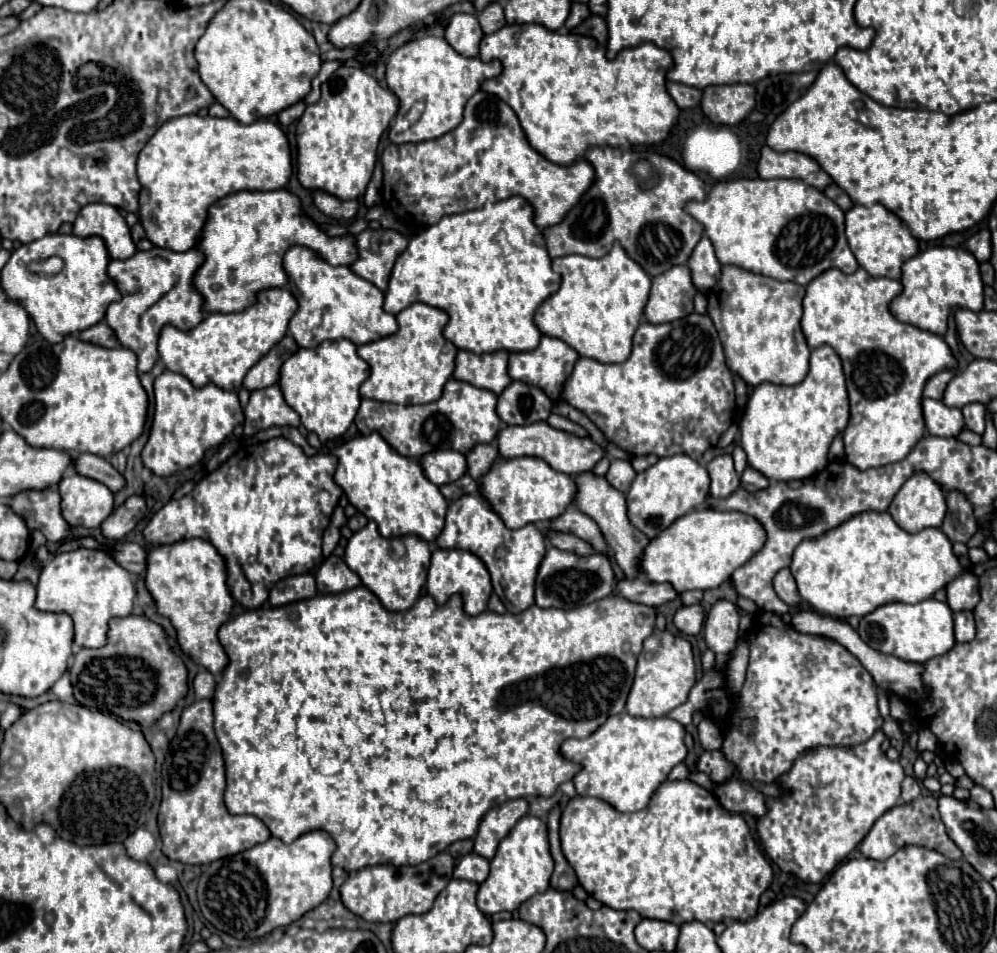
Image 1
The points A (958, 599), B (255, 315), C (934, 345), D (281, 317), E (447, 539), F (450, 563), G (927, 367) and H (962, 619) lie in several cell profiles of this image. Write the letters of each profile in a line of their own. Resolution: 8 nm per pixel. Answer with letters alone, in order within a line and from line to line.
A
B D
C G
E
F
H

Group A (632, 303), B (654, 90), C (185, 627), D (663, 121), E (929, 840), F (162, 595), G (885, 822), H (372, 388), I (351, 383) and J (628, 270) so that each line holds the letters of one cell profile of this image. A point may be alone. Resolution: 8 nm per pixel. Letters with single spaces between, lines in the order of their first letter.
A J
B D
C F
E G
H
I

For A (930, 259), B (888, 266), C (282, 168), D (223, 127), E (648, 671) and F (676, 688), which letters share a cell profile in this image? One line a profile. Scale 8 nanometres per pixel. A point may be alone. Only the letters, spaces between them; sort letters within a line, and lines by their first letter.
A
B
C D
E F

